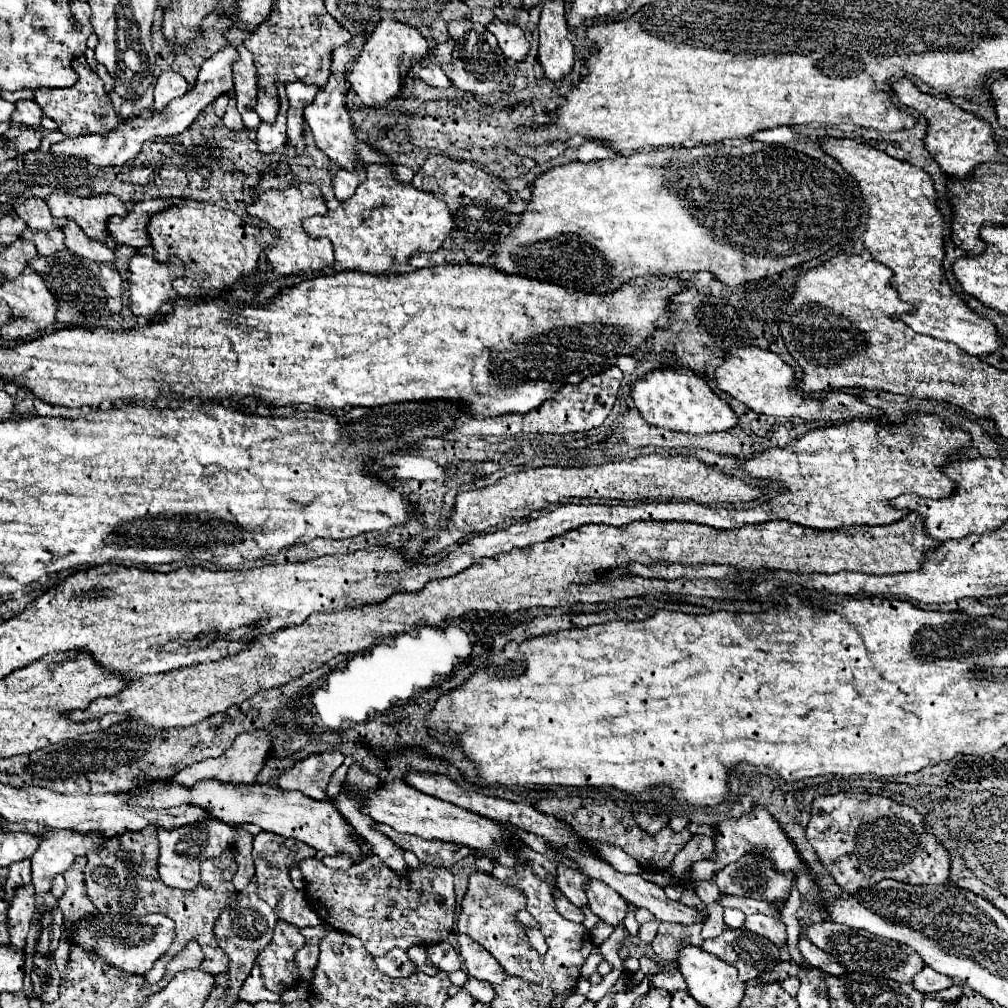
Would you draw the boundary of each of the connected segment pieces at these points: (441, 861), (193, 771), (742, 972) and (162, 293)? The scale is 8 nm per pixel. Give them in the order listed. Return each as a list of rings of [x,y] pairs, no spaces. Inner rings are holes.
[[[374,824],[372,828],[386,834],[386,838],[390,838],[400,848],[414,852],[420,862],[430,862],[432,866],[450,868],[454,862],[462,860],[464,856],[476,854],[476,850],[474,848],[470,850],[470,846],[462,846],[462,844],[456,844],[456,842],[434,842],[434,840],[418,838],[414,834],[400,834],[386,824]]]
[[[254,730],[254,732],[246,732],[240,734],[232,746],[218,758],[208,758],[202,762],[194,762],[188,768],[184,768],[178,776],[174,776],[174,782],[184,784],[184,786],[192,786],[196,780],[206,780],[206,778],[216,778],[220,782],[232,782],[232,784],[252,784],[258,776],[258,772],[264,768],[266,756],[270,754],[272,742],[268,738],[266,730]]]
[[[726,928],[718,938],[704,940],[702,950],[732,964],[742,982],[770,972],[780,960],[778,946],[748,930]]]
[[[134,254],[130,258],[128,272],[128,308],[136,316],[146,316],[148,320],[152,320],[164,302],[176,298],[172,280],[182,274],[182,262],[178,258],[158,262],[146,254]]]

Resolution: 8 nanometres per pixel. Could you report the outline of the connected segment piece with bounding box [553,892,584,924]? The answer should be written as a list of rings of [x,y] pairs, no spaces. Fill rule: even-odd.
[[[556,892],[553,894],[555,898],[555,905],[557,912],[567,920],[572,922],[578,922],[578,924],[582,924],[582,920],[584,920],[584,914],[582,914],[582,910],[578,908],[578,906],[574,906],[566,896],[562,896],[560,892]]]

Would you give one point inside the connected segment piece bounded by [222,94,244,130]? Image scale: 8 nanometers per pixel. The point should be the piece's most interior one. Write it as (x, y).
(232, 119)

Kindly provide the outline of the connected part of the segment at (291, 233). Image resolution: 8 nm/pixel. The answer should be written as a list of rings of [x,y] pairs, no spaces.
[[[300,184],[300,186],[288,186],[280,190],[266,190],[262,192],[248,208],[252,216],[258,216],[266,220],[276,230],[274,246],[268,250],[268,262],[280,276],[290,274],[306,274],[306,272],[320,272],[324,268],[330,268],[334,264],[334,250],[332,242],[328,238],[312,238],[304,232],[302,220],[306,216],[326,214],[326,202],[320,194],[320,190],[312,184]]]

